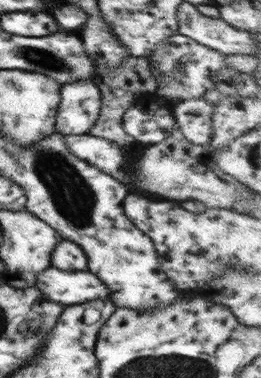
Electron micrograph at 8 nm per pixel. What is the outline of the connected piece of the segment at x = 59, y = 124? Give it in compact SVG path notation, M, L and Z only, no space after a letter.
M91 79L61 85L61 101L55 118L55 130L64 135L83 135L98 120L101 90Z

